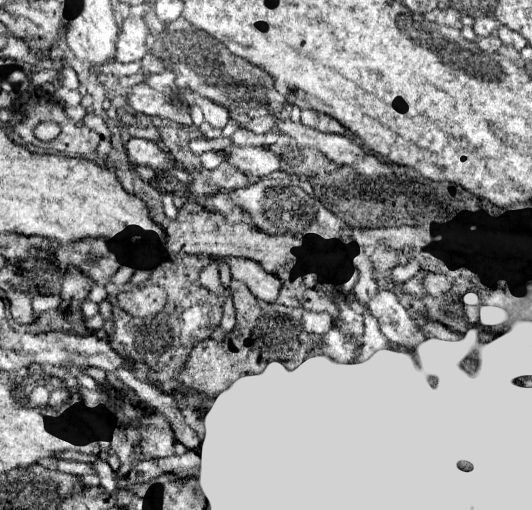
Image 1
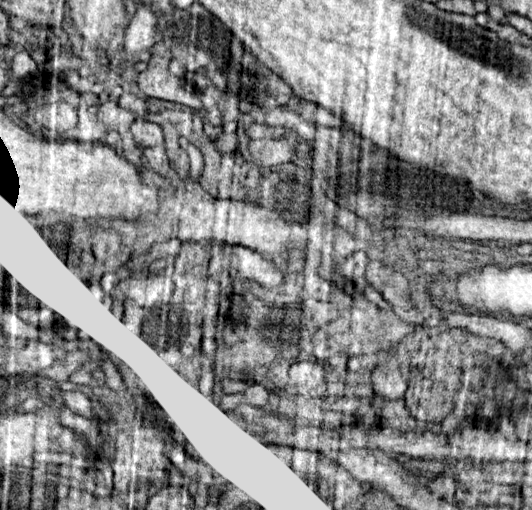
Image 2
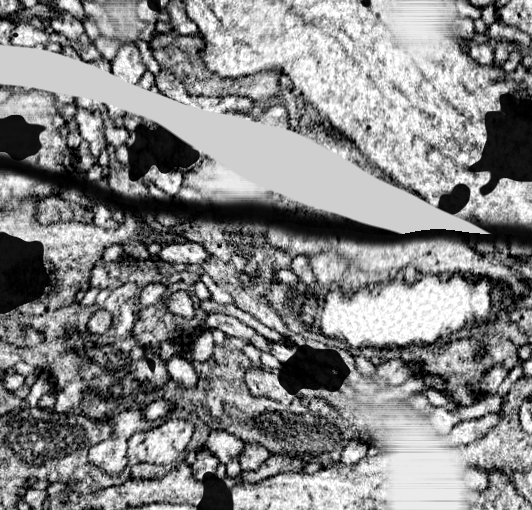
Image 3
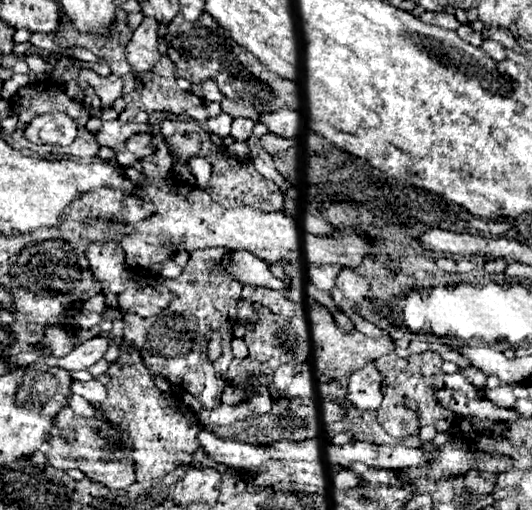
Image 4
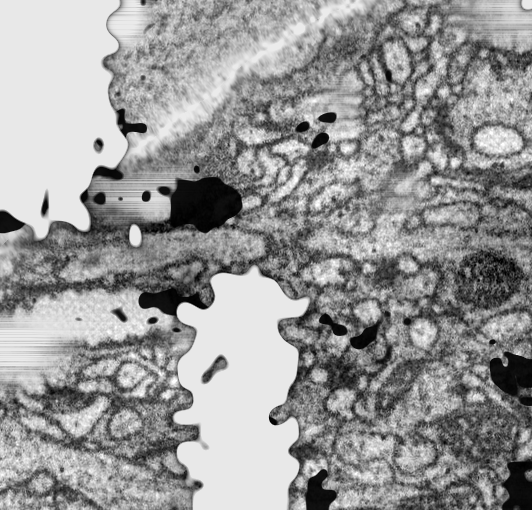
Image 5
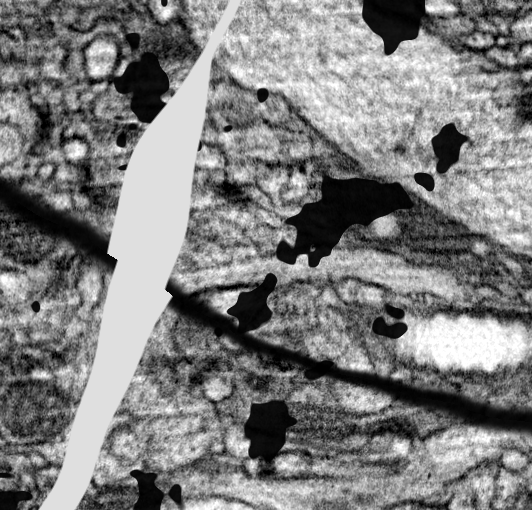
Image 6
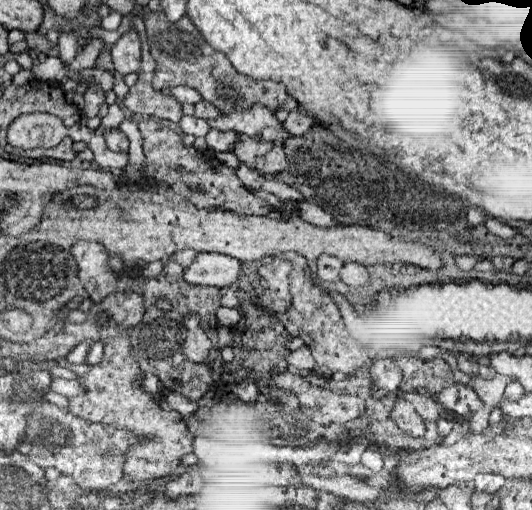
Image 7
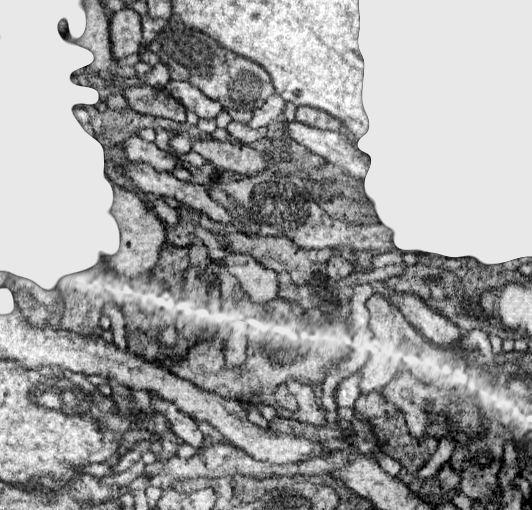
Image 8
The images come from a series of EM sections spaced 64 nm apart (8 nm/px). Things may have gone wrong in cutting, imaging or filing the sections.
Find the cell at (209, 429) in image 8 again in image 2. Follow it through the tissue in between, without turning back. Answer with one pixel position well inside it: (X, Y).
(167, 340)

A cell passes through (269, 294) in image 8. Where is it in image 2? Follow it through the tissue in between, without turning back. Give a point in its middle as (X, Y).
(252, 266)

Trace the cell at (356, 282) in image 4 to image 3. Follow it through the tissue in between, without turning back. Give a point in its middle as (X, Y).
(327, 268)

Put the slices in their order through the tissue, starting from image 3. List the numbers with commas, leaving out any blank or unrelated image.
3, 5, 6, 7, 4, 2, 1, 8

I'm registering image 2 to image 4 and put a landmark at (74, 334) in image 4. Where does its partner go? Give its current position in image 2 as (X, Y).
(54, 345)

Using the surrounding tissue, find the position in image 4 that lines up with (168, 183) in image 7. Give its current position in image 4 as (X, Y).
(188, 181)

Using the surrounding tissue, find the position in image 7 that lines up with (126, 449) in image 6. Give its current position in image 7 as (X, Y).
(106, 455)

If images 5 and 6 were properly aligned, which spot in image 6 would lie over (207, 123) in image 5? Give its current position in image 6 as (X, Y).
(326, 141)

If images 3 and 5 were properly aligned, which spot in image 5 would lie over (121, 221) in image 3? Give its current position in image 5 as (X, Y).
(400, 228)

